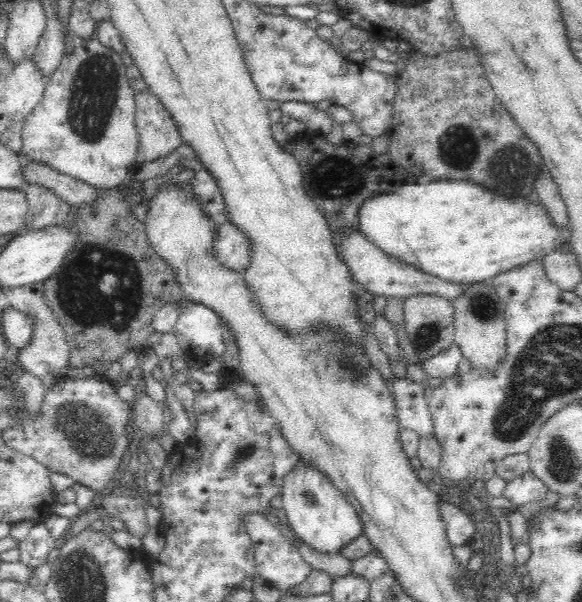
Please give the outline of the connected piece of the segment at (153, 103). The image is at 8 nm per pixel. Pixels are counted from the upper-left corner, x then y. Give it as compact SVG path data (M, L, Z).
M150 89L135 95L135 127L139 137L138 164L166 157L184 142L176 121Z

